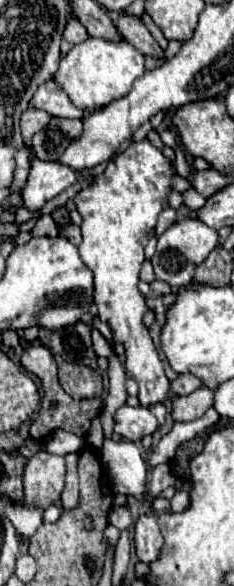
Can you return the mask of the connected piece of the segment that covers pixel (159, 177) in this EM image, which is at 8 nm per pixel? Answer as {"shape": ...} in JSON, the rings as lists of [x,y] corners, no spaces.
{"shape":[[[140,140],[114,154],[104,172],[74,196],[76,210],[82,216],[82,244],[78,246],[78,252],[94,274],[94,304],[98,306],[98,318],[110,326],[114,342],[126,346],[124,366],[140,386],[138,400],[144,408],[164,404],[170,398],[170,380],[164,374],[148,328],[142,324],[146,304],[144,296],[138,292],[138,272],[156,218],[168,208],[174,176],[176,168],[172,160],[166,158],[160,148],[150,144],[150,140]]]}

